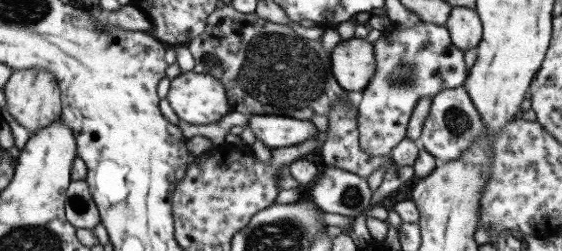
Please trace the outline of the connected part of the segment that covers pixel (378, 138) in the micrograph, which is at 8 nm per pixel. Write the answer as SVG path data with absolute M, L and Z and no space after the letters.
M423 23L411 29L390 29L372 44L374 77L357 96L357 128L360 149L370 156L391 154L405 137L409 118L420 98L433 97L441 90L463 85L469 70L464 53L452 43L444 26Z

